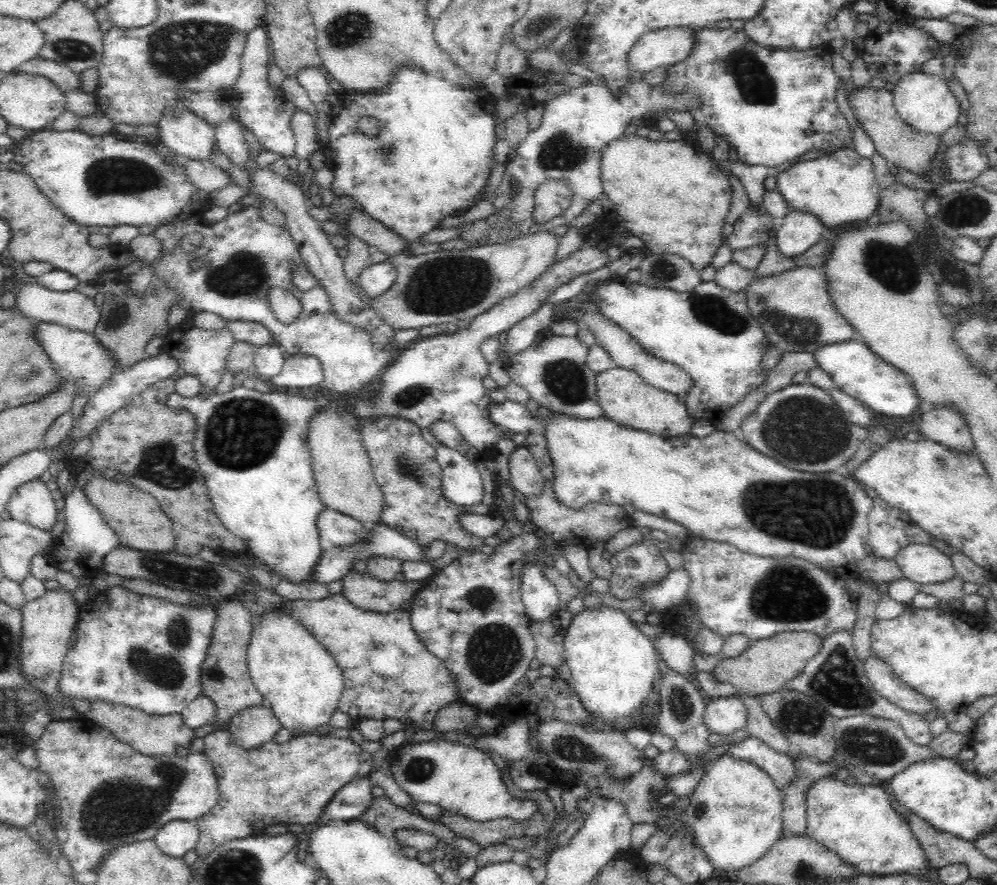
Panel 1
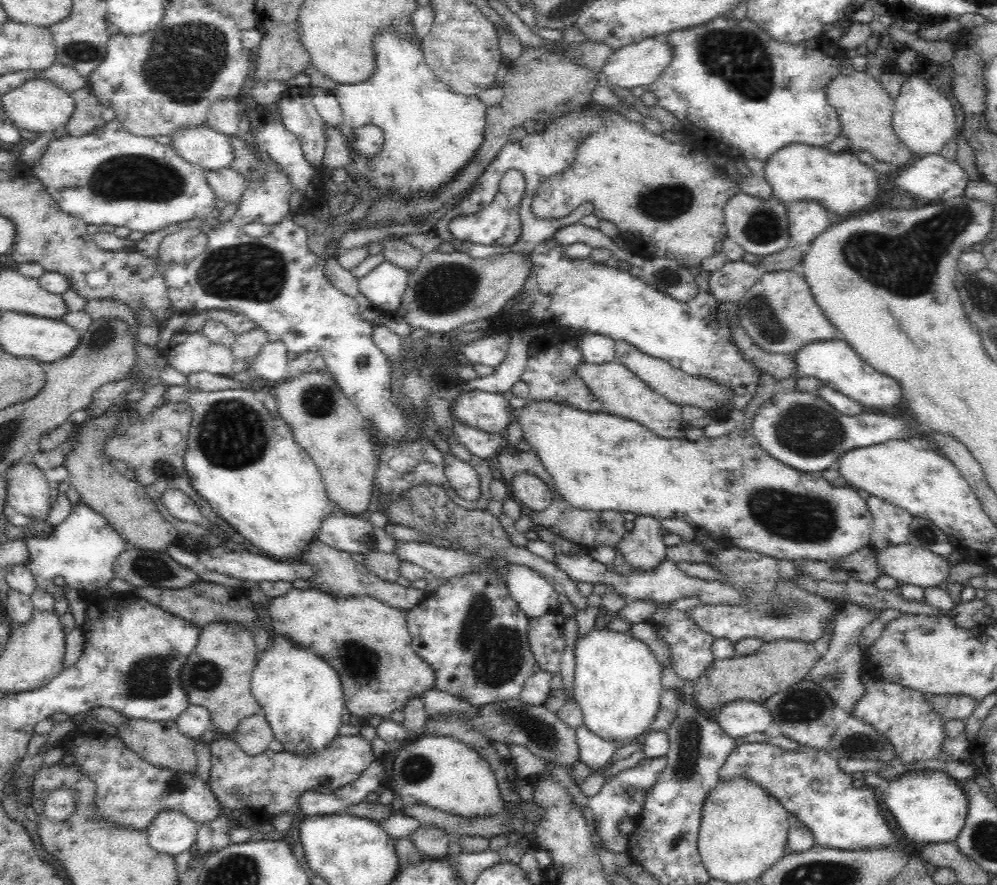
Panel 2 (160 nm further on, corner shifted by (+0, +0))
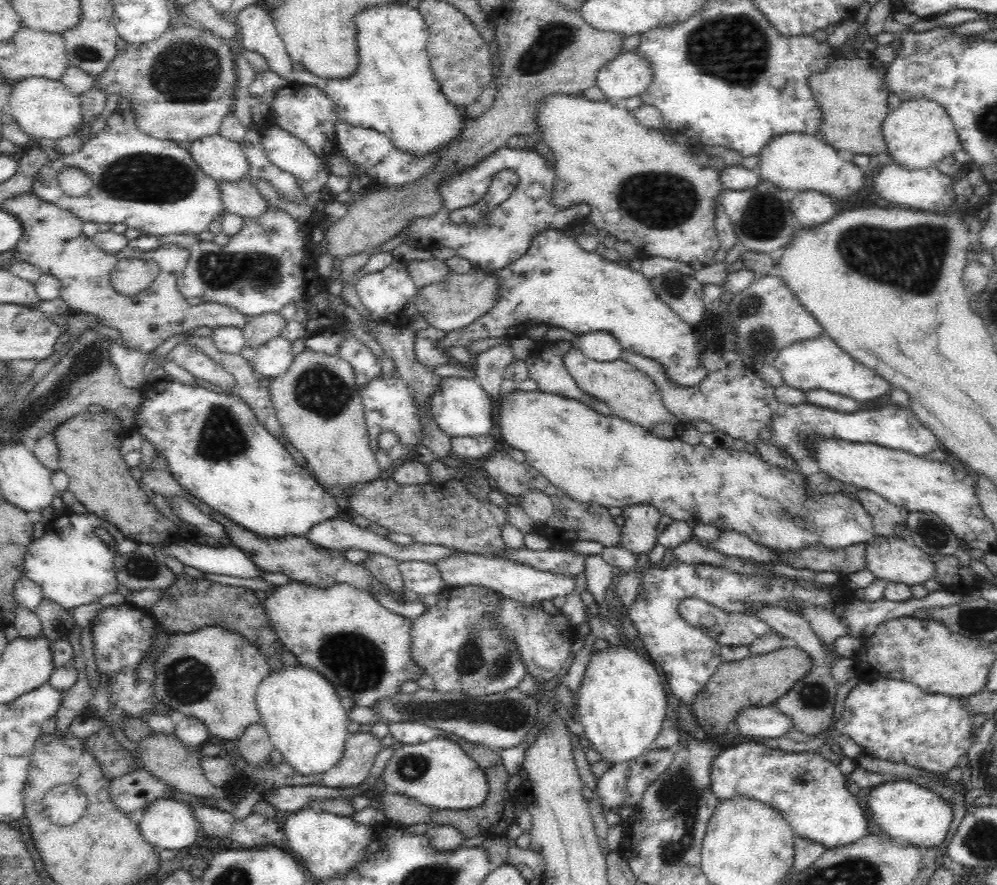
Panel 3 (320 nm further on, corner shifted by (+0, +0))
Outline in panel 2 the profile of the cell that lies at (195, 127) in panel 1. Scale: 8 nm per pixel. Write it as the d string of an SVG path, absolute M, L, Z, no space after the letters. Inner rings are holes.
M207 124L175 130L171 137L171 145L190 164L196 164L205 171L232 167L234 153L230 137L216 132Z

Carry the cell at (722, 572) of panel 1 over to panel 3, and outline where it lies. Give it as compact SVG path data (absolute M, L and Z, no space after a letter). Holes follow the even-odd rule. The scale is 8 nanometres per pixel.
M684 599L678 604L680 617L691 626L706 631L725 646L750 646L759 636L771 628L756 616L743 616L742 613L726 611L700 599Z

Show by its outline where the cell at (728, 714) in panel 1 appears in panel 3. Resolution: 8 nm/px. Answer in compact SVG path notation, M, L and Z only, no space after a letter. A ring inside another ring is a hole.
M750 705L737 714L735 723L742 734L755 738L778 738L794 730L792 719L774 705Z

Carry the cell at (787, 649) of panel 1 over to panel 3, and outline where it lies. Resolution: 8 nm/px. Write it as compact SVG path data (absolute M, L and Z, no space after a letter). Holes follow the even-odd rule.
M782 647L763 655L748 655L739 661L722 662L702 692L691 702L692 714L708 737L726 736L730 722L750 705L774 705L786 691L812 668L810 657L798 647Z

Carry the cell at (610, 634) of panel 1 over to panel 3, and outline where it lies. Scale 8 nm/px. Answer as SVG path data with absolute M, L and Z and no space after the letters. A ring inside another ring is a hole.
M607 647L602 652L592 653L583 676L580 690L576 692L577 712L585 734L585 745L600 753L602 761L616 764L642 756L652 748L660 729L666 724L669 713L668 695L662 674L655 664L640 651L626 647Z

